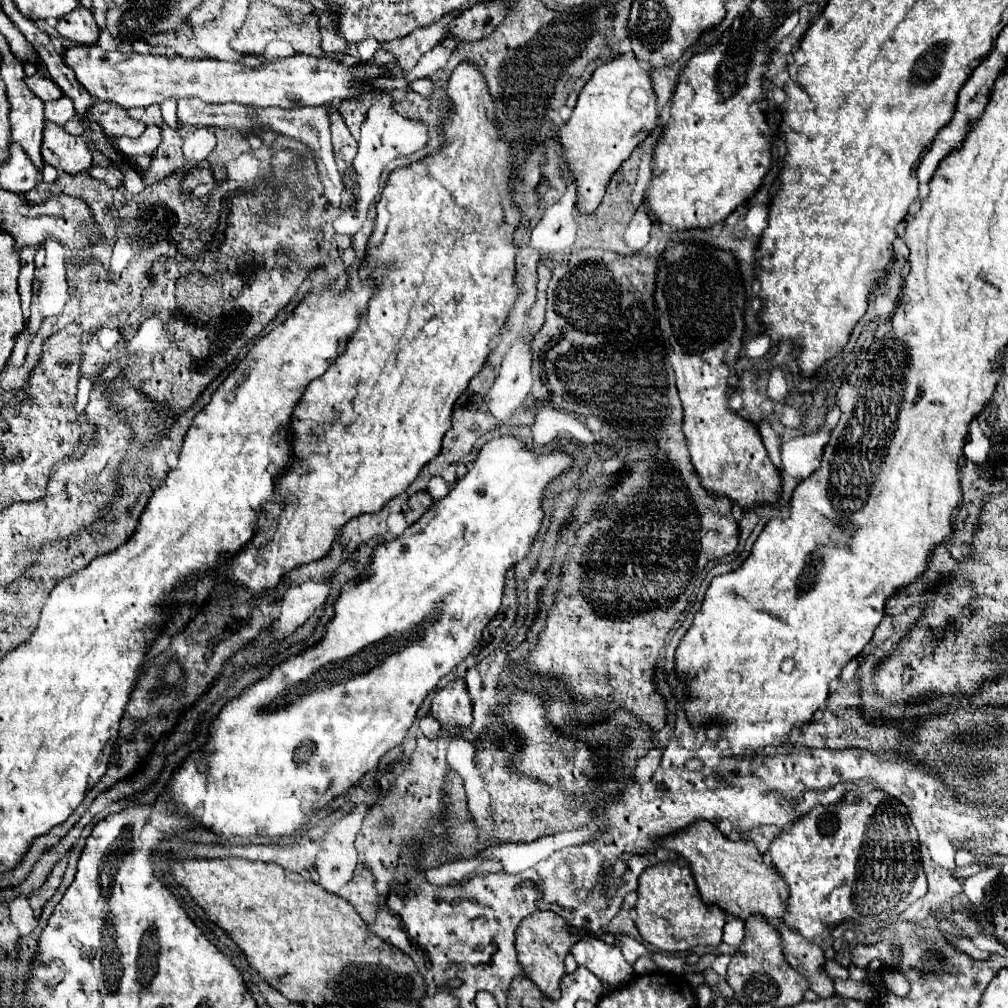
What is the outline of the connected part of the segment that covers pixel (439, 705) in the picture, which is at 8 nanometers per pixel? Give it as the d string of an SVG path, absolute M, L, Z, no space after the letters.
M456 680L440 688L432 700L430 714L442 724L442 728L468 726L472 722L472 704L466 692L466 684Z

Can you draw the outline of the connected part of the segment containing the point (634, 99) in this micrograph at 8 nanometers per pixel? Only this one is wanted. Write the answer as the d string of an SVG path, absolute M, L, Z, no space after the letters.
M626 52L594 70L592 78L578 94L572 118L558 132L560 144L564 146L564 160L570 164L570 170L578 180L576 204L584 214L598 208L610 176L656 128L656 120L658 108L652 78L632 52Z

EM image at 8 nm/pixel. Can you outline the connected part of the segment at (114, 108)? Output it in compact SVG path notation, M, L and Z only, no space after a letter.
M96 102L88 108L86 122L96 122L100 124L102 132L110 138L110 142L116 142L120 136L128 138L138 138L144 132L144 124L138 120L132 120L126 110L118 108L118 104L106 104L106 102Z

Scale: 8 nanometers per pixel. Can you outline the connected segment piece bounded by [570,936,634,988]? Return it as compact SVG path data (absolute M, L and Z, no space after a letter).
M584 938L572 950L572 956L580 966L586 966L600 982L610 986L622 986L634 974L632 966L626 962L616 946L608 946L598 938Z

